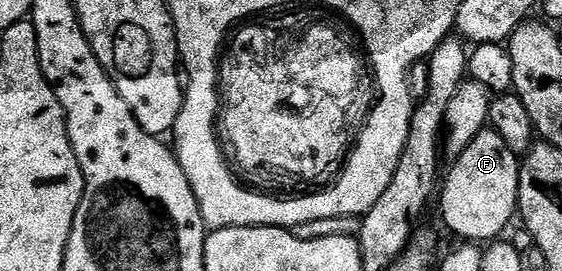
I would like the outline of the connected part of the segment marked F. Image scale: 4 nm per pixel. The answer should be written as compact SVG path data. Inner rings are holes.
M485 128L480 131L479 135L476 136L474 140L472 140L471 144L469 144L468 148L465 148L463 154L456 160L452 162L450 166L451 170L444 174L444 185L440 190L440 198L442 194L442 218L446 221L446 226L451 230L454 234L459 234L462 237L462 240L469 240L474 244L489 244L494 242L495 240L501 239L503 237L502 234L506 230L506 225L509 224L510 221L515 221L516 215L518 214L518 167L520 165L519 155L516 155L512 152L512 148L508 148L508 144L504 144L504 139L497 134L494 130Z

